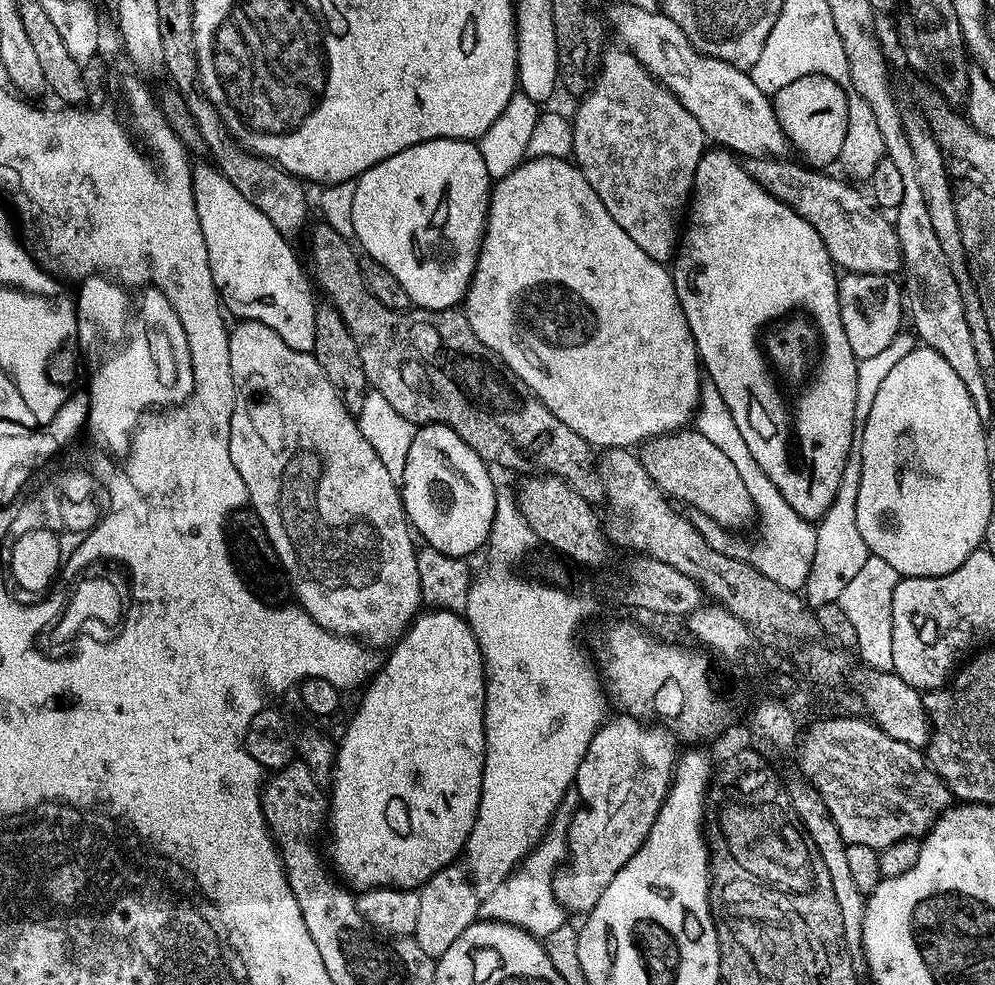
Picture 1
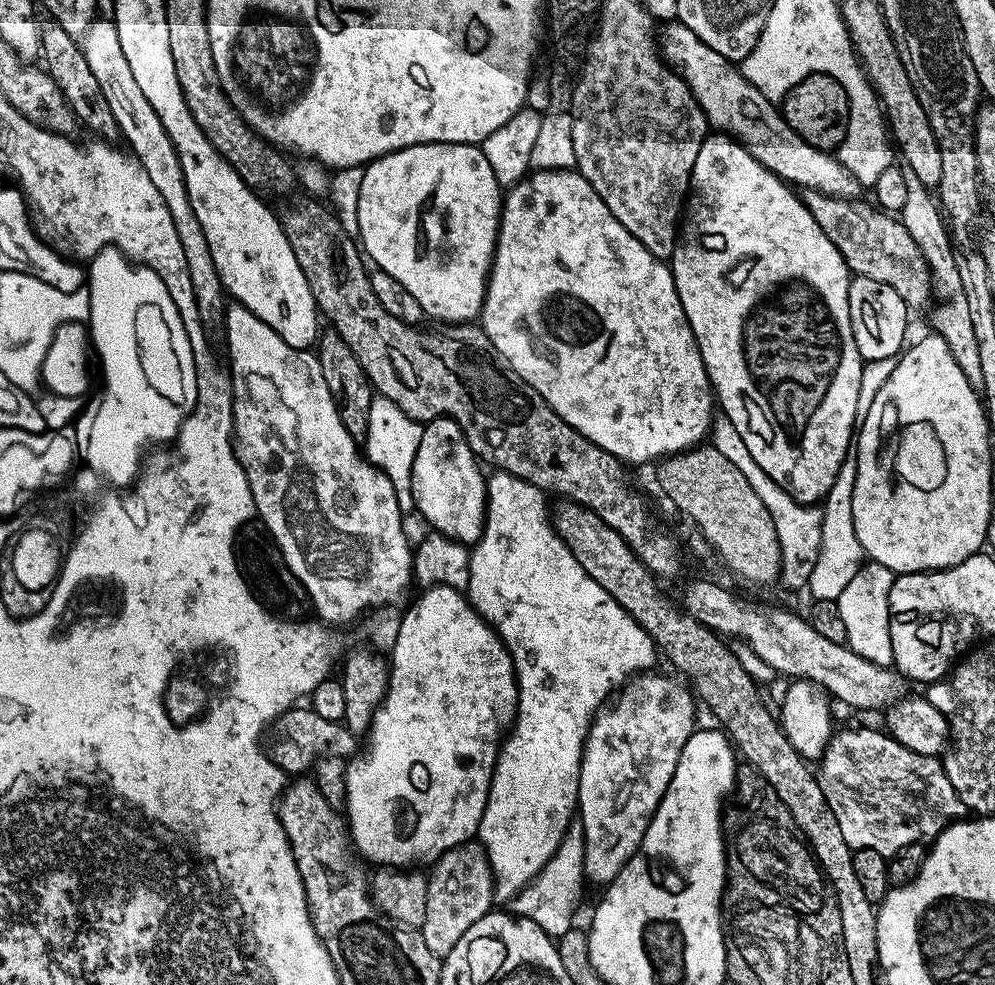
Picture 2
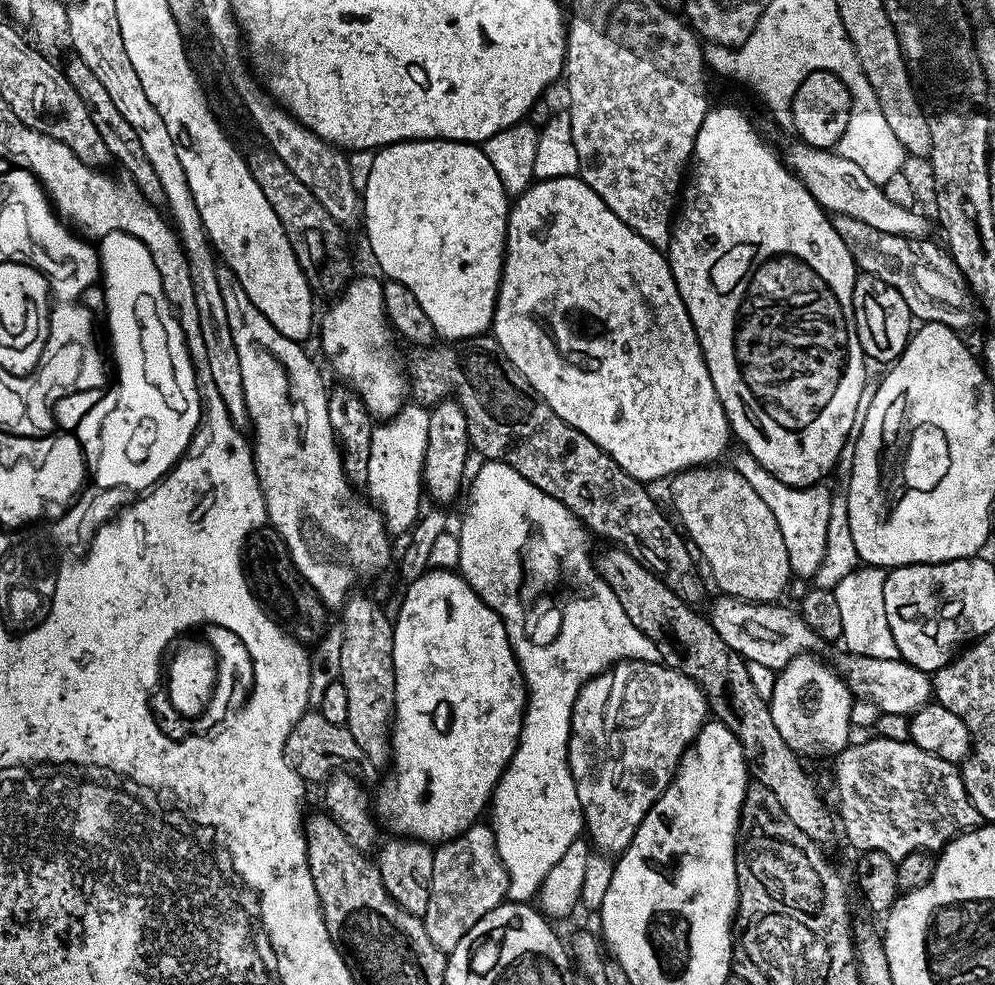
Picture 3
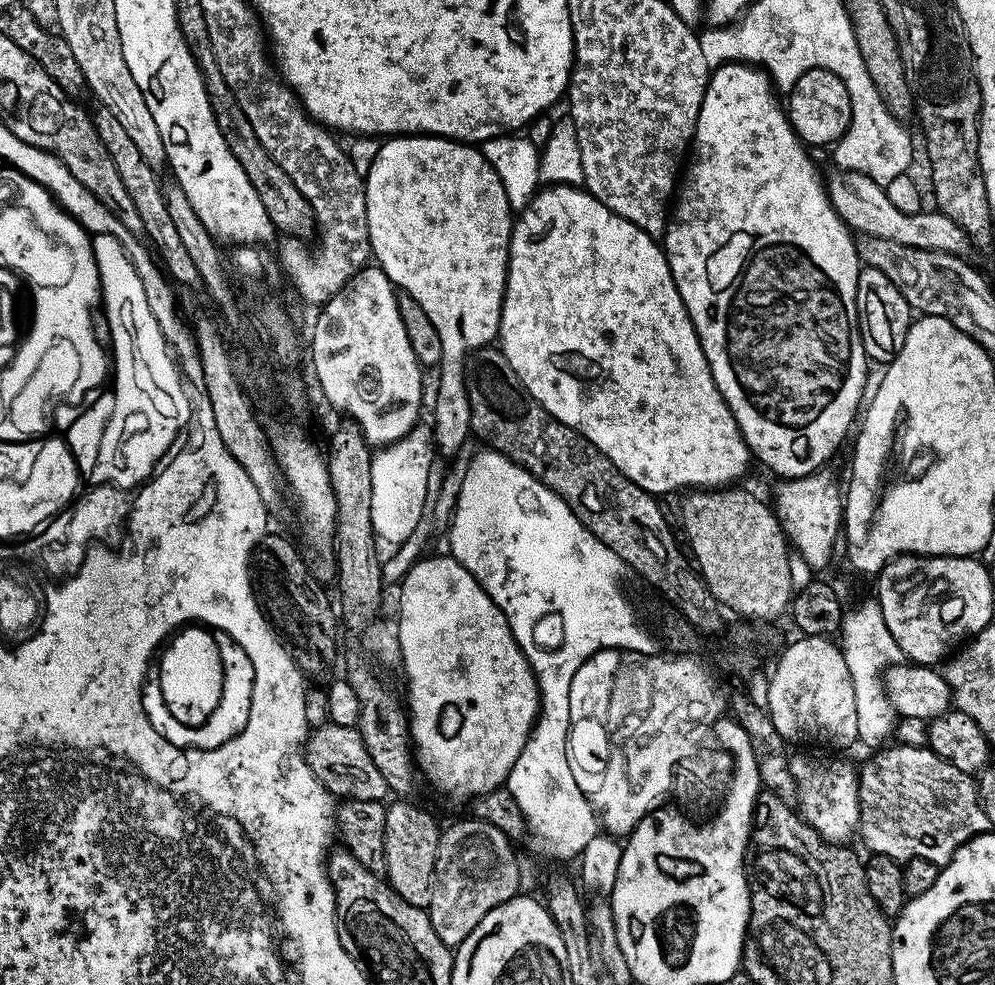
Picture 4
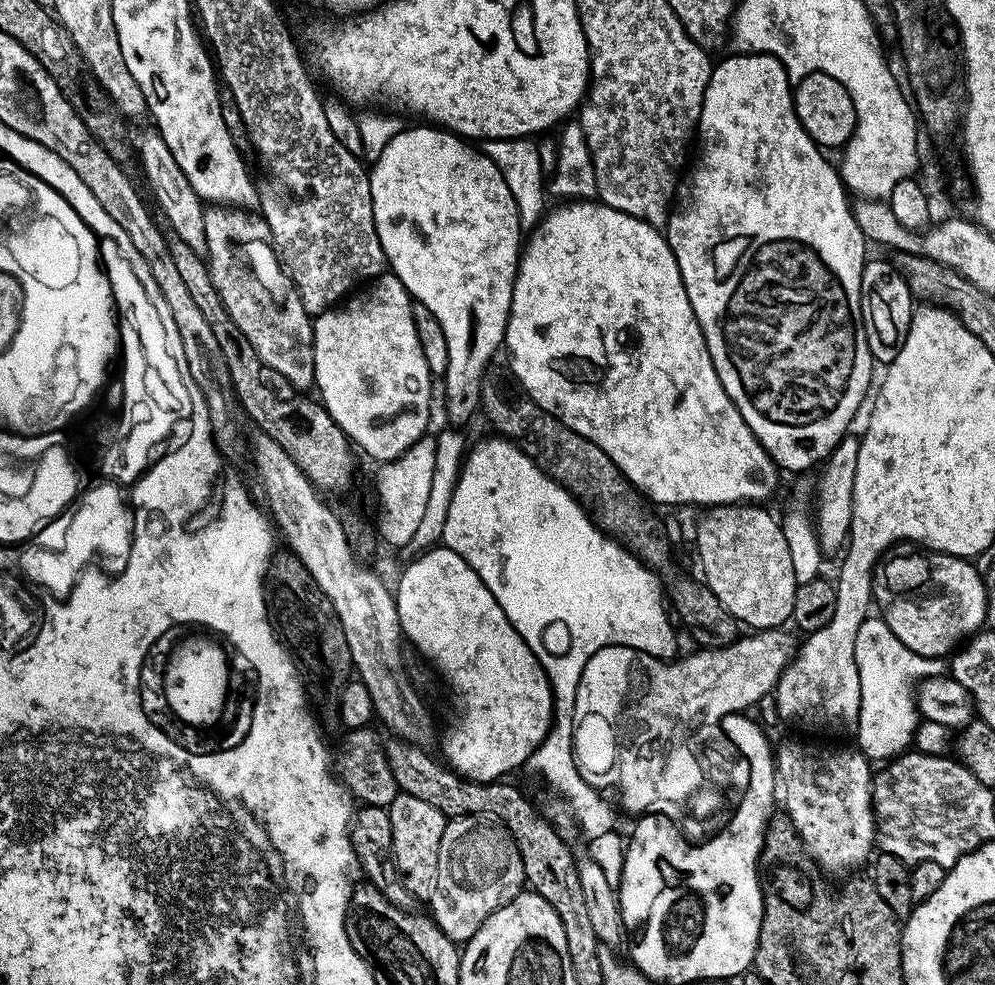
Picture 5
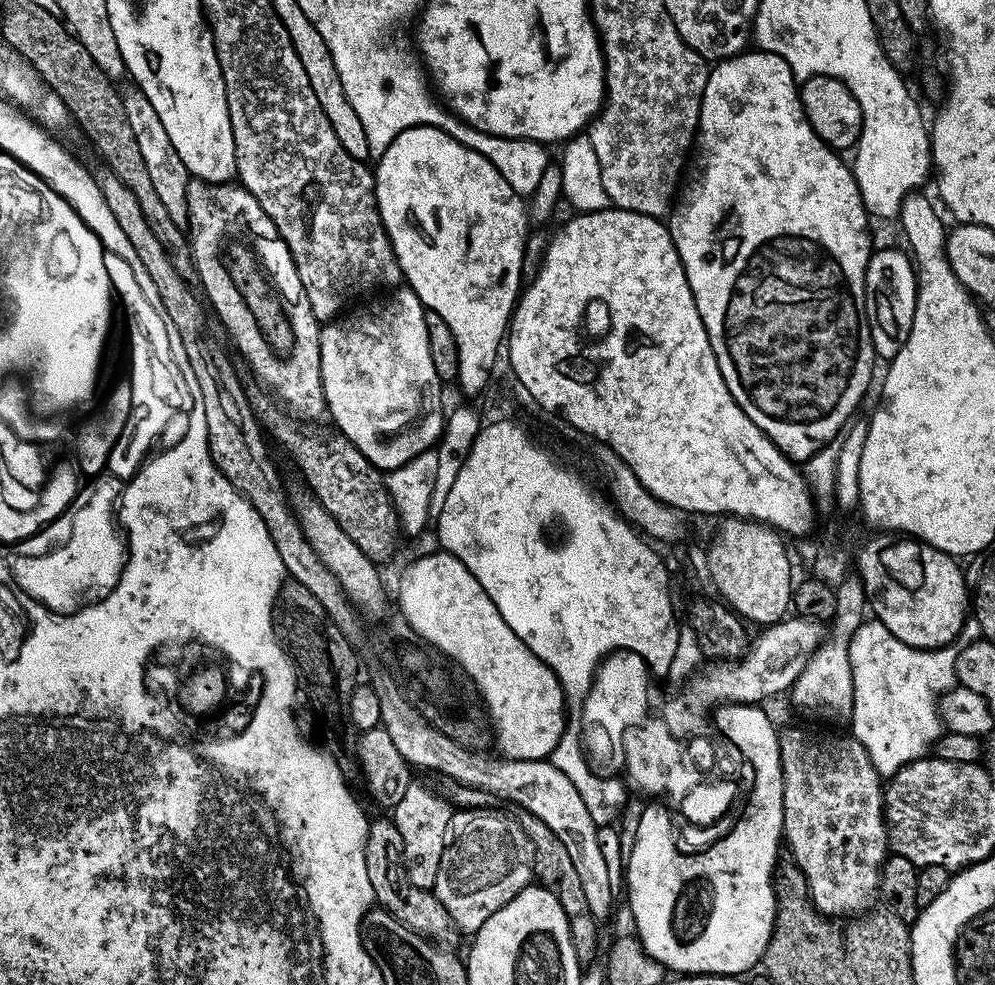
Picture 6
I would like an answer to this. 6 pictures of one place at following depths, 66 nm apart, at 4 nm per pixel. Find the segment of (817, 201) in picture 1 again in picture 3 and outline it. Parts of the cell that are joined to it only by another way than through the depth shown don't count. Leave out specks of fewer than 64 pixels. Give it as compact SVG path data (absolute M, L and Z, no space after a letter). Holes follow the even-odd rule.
M836 214L831 221L834 230L838 230L838 238L846 242L846 250L850 250L857 269L861 273L874 274L882 278L882 282L894 286L894 290L906 298L906 306L917 321L965 330L975 322L976 316L978 320L978 305L962 278L962 270L958 270L947 251L941 245L939 248L932 238L888 234L849 216Z

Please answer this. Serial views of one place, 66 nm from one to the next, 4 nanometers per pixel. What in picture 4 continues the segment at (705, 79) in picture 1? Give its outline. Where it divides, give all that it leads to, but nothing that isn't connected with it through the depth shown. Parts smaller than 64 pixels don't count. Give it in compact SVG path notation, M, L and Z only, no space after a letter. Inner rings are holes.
M836 170L832 177L827 177L826 191L834 210L853 233L874 238L890 238L890 242L902 242L902 246L925 248L935 252L949 252L951 256L967 257L970 252L968 235L962 226L938 210L903 212L890 202L887 191L857 172Z

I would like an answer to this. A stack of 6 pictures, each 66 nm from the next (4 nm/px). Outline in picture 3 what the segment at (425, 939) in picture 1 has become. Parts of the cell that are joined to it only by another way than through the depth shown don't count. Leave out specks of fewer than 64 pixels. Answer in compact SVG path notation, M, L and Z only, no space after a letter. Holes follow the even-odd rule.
M484 822L472 824L454 839L443 841L433 851L432 857L434 874L430 882L430 906L426 906L422 919L426 934L430 934L430 942L447 954L462 942L462 938L466 938L466 930L470 930L474 922L486 918L490 910L505 903L509 876L498 854L496 836Z

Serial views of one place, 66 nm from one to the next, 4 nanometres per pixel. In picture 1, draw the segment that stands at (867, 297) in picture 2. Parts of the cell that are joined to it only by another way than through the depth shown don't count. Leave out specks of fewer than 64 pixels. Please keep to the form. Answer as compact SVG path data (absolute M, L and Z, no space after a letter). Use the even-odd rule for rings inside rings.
M850 272L839 277L838 302L842 314L842 326L846 330L850 350L855 354L857 361L886 350L886 346L890 346L896 333L901 331L902 296L900 300L900 288L894 281L892 276L861 272Z

